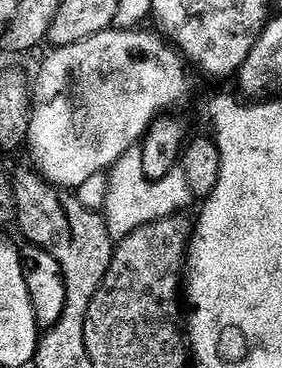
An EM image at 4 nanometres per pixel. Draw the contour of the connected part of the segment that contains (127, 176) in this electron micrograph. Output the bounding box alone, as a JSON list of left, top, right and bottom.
[103,145,195,242]

